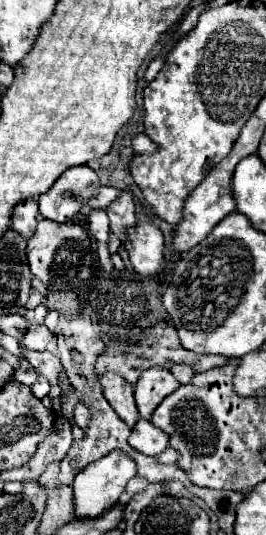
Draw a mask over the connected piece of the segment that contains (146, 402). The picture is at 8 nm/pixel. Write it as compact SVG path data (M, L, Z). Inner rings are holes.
M148 368L146 372L142 372L140 380L136 382L136 406L142 418L150 420L152 412L156 410L156 406L174 390L178 390L180 382L174 378L174 374L170 370L164 368Z

